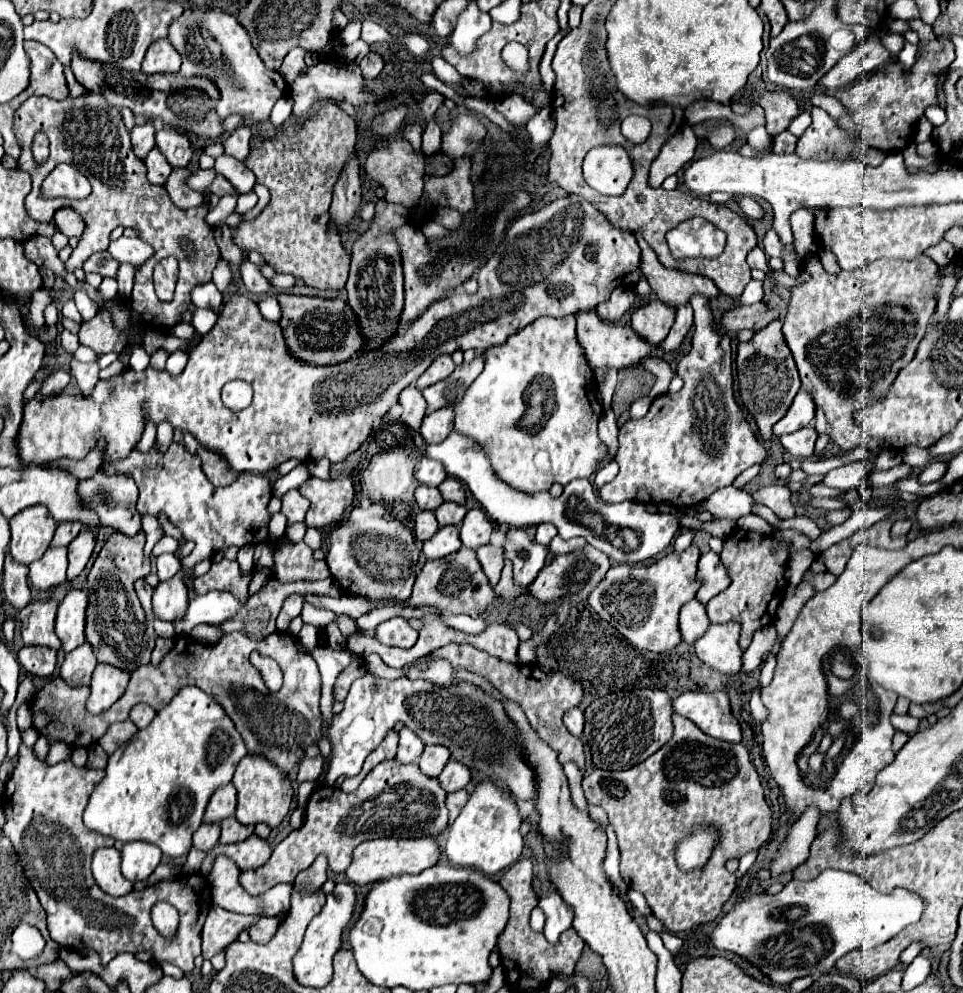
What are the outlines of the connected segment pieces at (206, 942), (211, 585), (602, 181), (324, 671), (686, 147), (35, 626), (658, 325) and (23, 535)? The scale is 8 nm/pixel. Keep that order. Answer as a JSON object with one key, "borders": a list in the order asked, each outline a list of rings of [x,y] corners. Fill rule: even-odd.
{"borders":[[[[211,905],[203,925],[203,959],[211,959],[215,953],[225,949],[245,927],[251,927],[257,919],[259,917],[243,917],[239,913],[231,913],[217,905]]],[[[223,559],[219,563],[213,563],[209,573],[205,573],[193,581],[193,591],[197,595],[205,595],[213,589],[229,591],[239,601],[247,601],[247,585],[249,585],[249,575],[245,575],[245,577],[239,575],[237,561]]],[[[601,145],[587,153],[583,177],[601,195],[621,195],[633,177],[633,165],[625,149]]],[[[294,639],[298,649],[301,652],[306,651],[310,654],[317,667],[319,667],[319,673],[321,673],[321,679],[323,679],[323,695],[321,695],[321,717],[325,719],[323,723],[331,723],[331,707],[333,707],[333,683],[337,679],[337,675],[349,665],[351,661],[351,653],[347,653],[345,649],[339,649],[339,651],[333,651],[329,647],[313,647],[313,649],[306,649],[305,646],[298,640]]],[[[689,125],[681,127],[659,151],[659,155],[651,163],[649,183],[659,187],[669,175],[677,175],[695,155],[697,137]]],[[[45,599],[45,601],[33,601],[19,611],[25,645],[45,645],[53,649],[61,647],[61,641],[55,635],[57,607],[59,607],[59,601]]],[[[651,299],[649,303],[633,309],[631,327],[637,333],[641,333],[641,337],[649,339],[651,345],[657,345],[667,337],[673,325],[673,317],[675,317],[675,307],[659,299]]],[[[45,505],[23,509],[9,521],[11,527],[11,555],[23,565],[41,559],[53,539],[57,523]]]]}

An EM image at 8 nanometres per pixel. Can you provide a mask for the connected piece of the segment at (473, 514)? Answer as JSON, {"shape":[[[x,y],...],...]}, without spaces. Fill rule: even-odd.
{"shape":[[[471,509],[461,523],[461,543],[467,549],[477,549],[477,547],[489,543],[491,531],[493,531],[493,523],[485,515],[485,511]]]}

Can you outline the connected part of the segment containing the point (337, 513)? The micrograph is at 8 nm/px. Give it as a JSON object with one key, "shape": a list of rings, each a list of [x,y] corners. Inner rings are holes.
{"shape":[[[311,477],[299,491],[311,501],[311,514],[306,514],[305,523],[317,529],[337,523],[353,501],[353,481],[349,477],[329,481]]]}

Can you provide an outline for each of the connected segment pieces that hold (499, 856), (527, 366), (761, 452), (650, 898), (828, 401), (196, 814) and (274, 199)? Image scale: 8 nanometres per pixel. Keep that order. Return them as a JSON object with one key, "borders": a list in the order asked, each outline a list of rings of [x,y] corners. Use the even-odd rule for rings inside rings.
{"borders":[[[[481,781],[475,785],[467,805],[449,827],[445,853],[453,867],[473,867],[481,873],[495,875],[519,859],[523,851],[521,825],[523,817],[507,787],[497,787],[493,781]]],[[[541,317],[533,325],[509,337],[501,347],[483,351],[485,369],[467,387],[455,409],[455,429],[465,433],[485,449],[497,475],[515,489],[537,493],[553,483],[567,485],[577,477],[591,477],[607,457],[607,445],[597,435],[597,421],[603,413],[597,401],[593,371],[585,361],[583,347],[577,341],[575,317]]],[[[695,295],[691,305],[695,309],[693,347],[677,367],[677,375],[685,379],[685,385],[675,395],[653,399],[643,419],[629,419],[619,427],[619,449],[615,453],[619,473],[599,489],[601,499],[607,503],[635,499],[691,509],[713,491],[731,485],[751,465],[767,459],[765,447],[753,435],[733,397],[731,339],[721,323],[713,319],[707,297]]],[[[673,713],[675,733],[669,743],[665,743],[655,755],[647,761],[635,765],[627,771],[601,771],[595,769],[589,777],[583,779],[585,799],[595,803],[607,811],[609,823],[613,825],[619,849],[621,849],[621,879],[627,883],[629,889],[635,889],[645,895],[653,915],[663,923],[665,931],[679,933],[693,929],[701,923],[713,921],[719,913],[723,903],[731,897],[735,889],[735,877],[727,873],[725,861],[731,857],[741,857],[753,849],[759,849],[771,835],[771,809],[765,803],[763,787],[759,775],[751,763],[749,751],[737,743],[717,741],[701,729],[697,729],[687,717]],[[699,823],[713,823],[721,831],[719,847],[713,851],[709,865],[697,873],[681,873],[677,863],[673,861],[673,849],[681,837],[685,837],[693,825]]],[[[817,255],[805,257],[803,261],[803,271],[807,271],[811,279],[791,289],[789,311],[783,319],[783,335],[797,363],[801,383],[813,395],[817,405],[815,429],[827,433],[843,451],[853,451],[861,445],[869,445],[871,451],[885,451],[881,441],[867,439],[865,433],[853,425],[853,409],[885,397],[893,377],[897,377],[897,373],[913,359],[937,305],[935,289],[939,285],[939,265],[925,255],[911,261],[883,257],[865,269],[839,271],[831,275],[823,269]]],[[[185,687],[157,713],[147,729],[141,729],[131,741],[109,755],[105,777],[91,793],[83,821],[89,829],[113,837],[115,841],[149,841],[155,843],[167,857],[183,857],[191,849],[191,837],[201,825],[211,793],[217,787],[231,783],[235,767],[245,755],[247,747],[223,707],[201,689]]],[[[325,103],[315,115],[305,117],[299,123],[283,127],[277,135],[269,139],[251,141],[251,153],[243,161],[257,177],[257,183],[265,185],[271,193],[269,205],[261,211],[259,217],[251,221],[239,223],[235,229],[233,241],[237,247],[247,251],[257,251],[263,255],[265,263],[269,263],[277,273],[289,273],[301,279],[305,285],[315,289],[343,289],[349,275],[349,255],[341,245],[341,237],[333,225],[329,207],[333,185],[339,177],[341,167],[353,155],[355,147],[355,123],[353,119],[341,111],[335,103]]]]}

